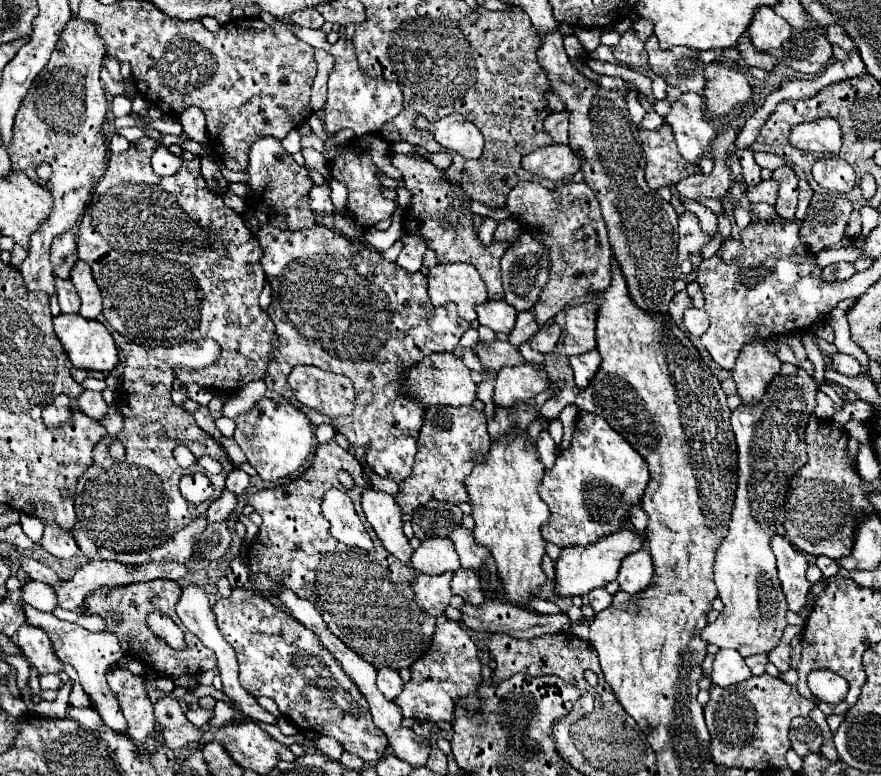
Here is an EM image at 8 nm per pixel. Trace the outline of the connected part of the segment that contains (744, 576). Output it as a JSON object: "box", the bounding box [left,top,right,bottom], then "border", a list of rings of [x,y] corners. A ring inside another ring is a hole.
{"box":[700,369,816,657],"border":[[[798,369],[794,375],[776,375],[756,405],[742,403],[732,411],[738,443],[738,489],[728,535],[720,541],[714,563],[714,581],[724,601],[724,611],[700,631],[700,637],[716,647],[736,649],[742,657],[772,651],[788,625],[788,605],[770,543],[778,525],[784,523],[788,483],[808,463],[806,425],[814,417],[816,391],[816,381]]]}

